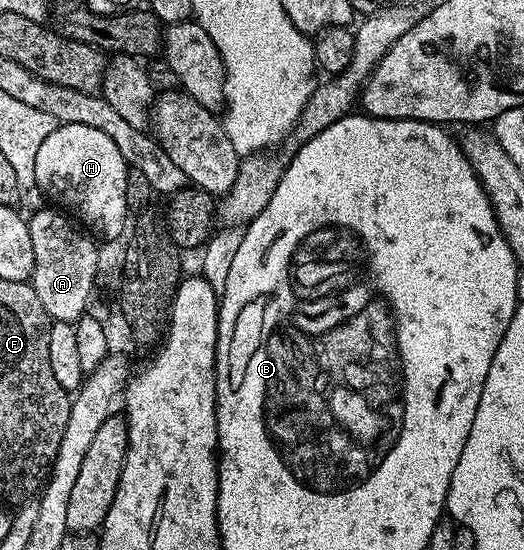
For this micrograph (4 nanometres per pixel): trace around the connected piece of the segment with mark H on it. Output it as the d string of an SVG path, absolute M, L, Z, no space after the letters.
M77 123L56 126L54 133L42 141L38 157L34 157L34 181L38 191L57 199L61 203L57 204L65 212L71 213L89 232L97 236L122 234L124 222L130 219L126 205L128 169L128 162L122 153L118 153L118 145L114 145L106 133L90 129L90 125Z

